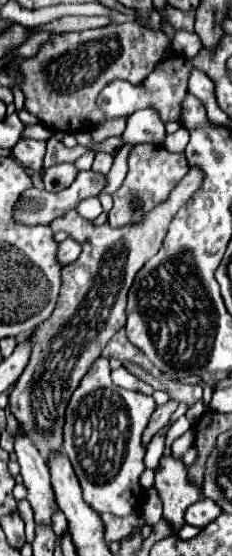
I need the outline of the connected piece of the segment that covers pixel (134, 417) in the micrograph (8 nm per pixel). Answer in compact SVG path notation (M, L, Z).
M102 356L90 366L88 374L72 394L64 424L64 452L80 480L84 500L96 508L96 512L128 516L128 512L134 512L136 506L142 504L144 488L138 480L146 468L146 448L140 438L154 410L156 404L152 396L112 384L110 364Z

